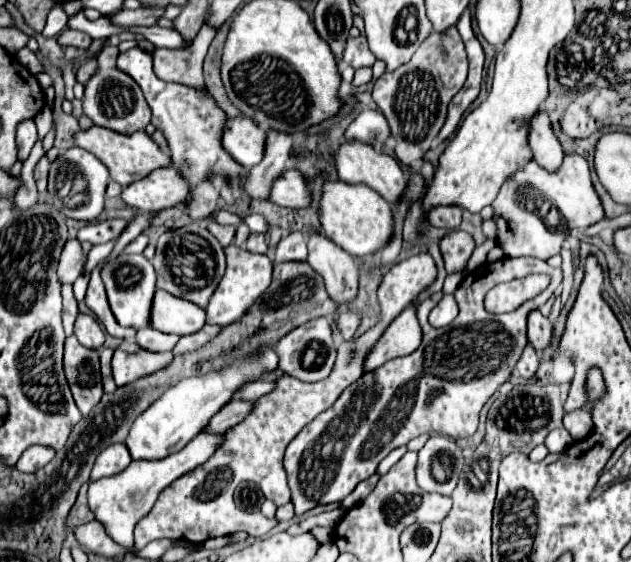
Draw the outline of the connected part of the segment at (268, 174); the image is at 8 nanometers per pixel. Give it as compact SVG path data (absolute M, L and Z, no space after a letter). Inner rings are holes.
M265 129L267 135L267 151L263 155L263 161L249 169L245 191L255 199L265 199L269 195L271 183L287 169L289 163L289 151L293 145L293 139L289 133L275 133L275 129Z

